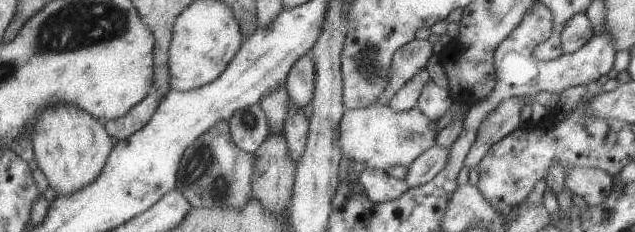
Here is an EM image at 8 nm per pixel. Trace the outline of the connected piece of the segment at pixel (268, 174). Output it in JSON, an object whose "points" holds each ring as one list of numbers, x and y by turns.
{"points":[[268,132,264,142,254,150,253,154,255,159,251,176,252,197,260,200,262,208,268,212,286,213,293,187,295,162,288,156,288,148,282,132]]}

